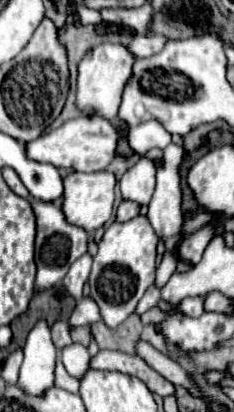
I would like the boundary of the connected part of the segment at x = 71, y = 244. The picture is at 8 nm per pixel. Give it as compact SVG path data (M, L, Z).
M31 200L35 216L37 216L37 240L35 240L35 262L37 262L37 278L35 288L47 290L63 280L69 266L87 252L87 232L83 228L67 224L59 206L51 202Z

